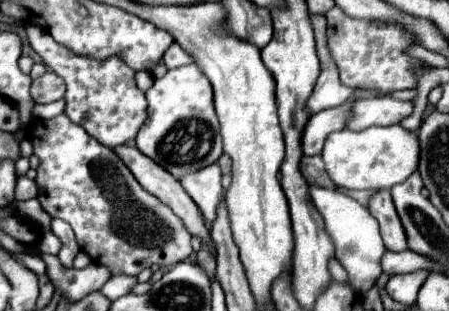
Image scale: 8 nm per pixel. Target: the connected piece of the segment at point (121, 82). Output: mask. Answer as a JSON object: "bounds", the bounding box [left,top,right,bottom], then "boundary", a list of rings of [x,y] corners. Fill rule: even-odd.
{"bounds":[27,25,147,147],"boundary":[[[27,25],[27,37],[35,53],[41,55],[43,63],[65,79],[67,91],[63,113],[73,123],[81,125],[93,139],[107,147],[117,147],[129,139],[135,139],[137,129],[141,129],[147,117],[147,101],[145,93],[137,89],[135,71],[129,65],[125,65],[119,57],[109,57],[105,61],[79,57],[69,47],[57,43],[49,33],[37,29],[35,25]]]}

